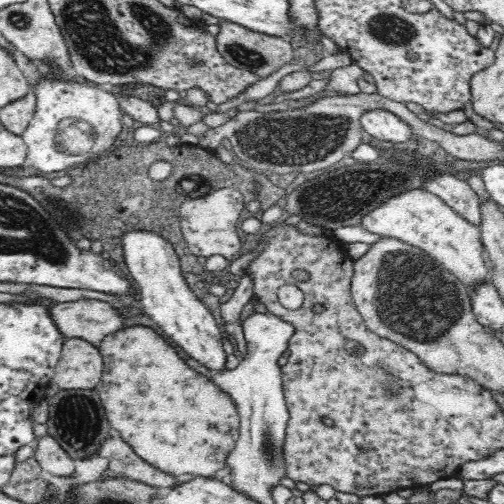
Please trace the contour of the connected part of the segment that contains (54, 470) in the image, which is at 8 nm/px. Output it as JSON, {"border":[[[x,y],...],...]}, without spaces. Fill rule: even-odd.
{"border":[[[50,435],[38,440],[38,446],[35,448],[35,458],[40,464],[41,471],[46,471],[51,475],[67,477],[75,472],[76,462]]]}

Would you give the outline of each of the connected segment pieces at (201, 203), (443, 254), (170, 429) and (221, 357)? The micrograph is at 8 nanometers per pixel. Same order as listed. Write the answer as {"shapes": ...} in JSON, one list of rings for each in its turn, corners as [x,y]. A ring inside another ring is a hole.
{"shapes":[[[[232,187],[213,189],[208,194],[197,199],[190,199],[179,206],[179,219],[182,234],[187,242],[190,253],[204,261],[211,256],[222,256],[229,265],[244,254],[244,241],[236,229],[236,222],[240,216],[246,197],[240,190]]],[[[423,187],[404,190],[384,200],[382,204],[368,211],[360,220],[359,226],[372,234],[393,238],[423,250],[466,286],[476,286],[490,277],[490,267],[486,266],[486,255],[478,226],[462,218],[440,197]]],[[[139,324],[124,326],[120,328],[120,330],[116,330],[116,332],[106,334],[98,347],[103,356],[103,372],[100,382],[98,382],[94,388],[100,392],[103,409],[106,411],[106,416],[108,416],[107,419],[111,424],[111,428],[118,430],[118,432],[122,434],[121,438],[124,438],[124,440],[134,448],[134,453],[138,454],[138,457],[146,459],[146,462],[150,463],[150,465],[176,477],[182,474],[197,474],[198,477],[208,478],[212,477],[217,470],[223,469],[225,465],[227,465],[228,456],[237,440],[240,424],[236,403],[230,398],[229,394],[226,394],[224,390],[208,377],[190,367],[190,365],[178,355],[176,349],[164,340],[156,330],[149,326]],[[188,426],[192,426],[192,428],[208,428],[208,430],[180,430],[180,428],[188,428]]],[[[126,230],[122,232],[125,271],[140,294],[142,310],[152,318],[164,334],[210,370],[224,370],[226,353],[222,349],[223,334],[210,310],[196,297],[186,283],[180,259],[172,243],[150,230]]]]}

